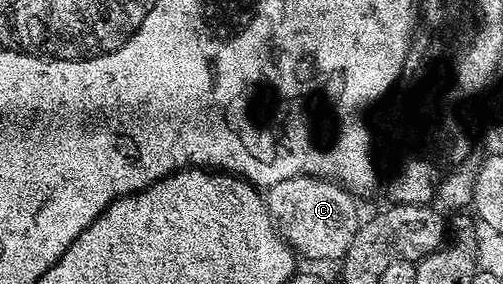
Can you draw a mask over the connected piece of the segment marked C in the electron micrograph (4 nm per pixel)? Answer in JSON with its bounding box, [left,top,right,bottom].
[266,177,361,262]

